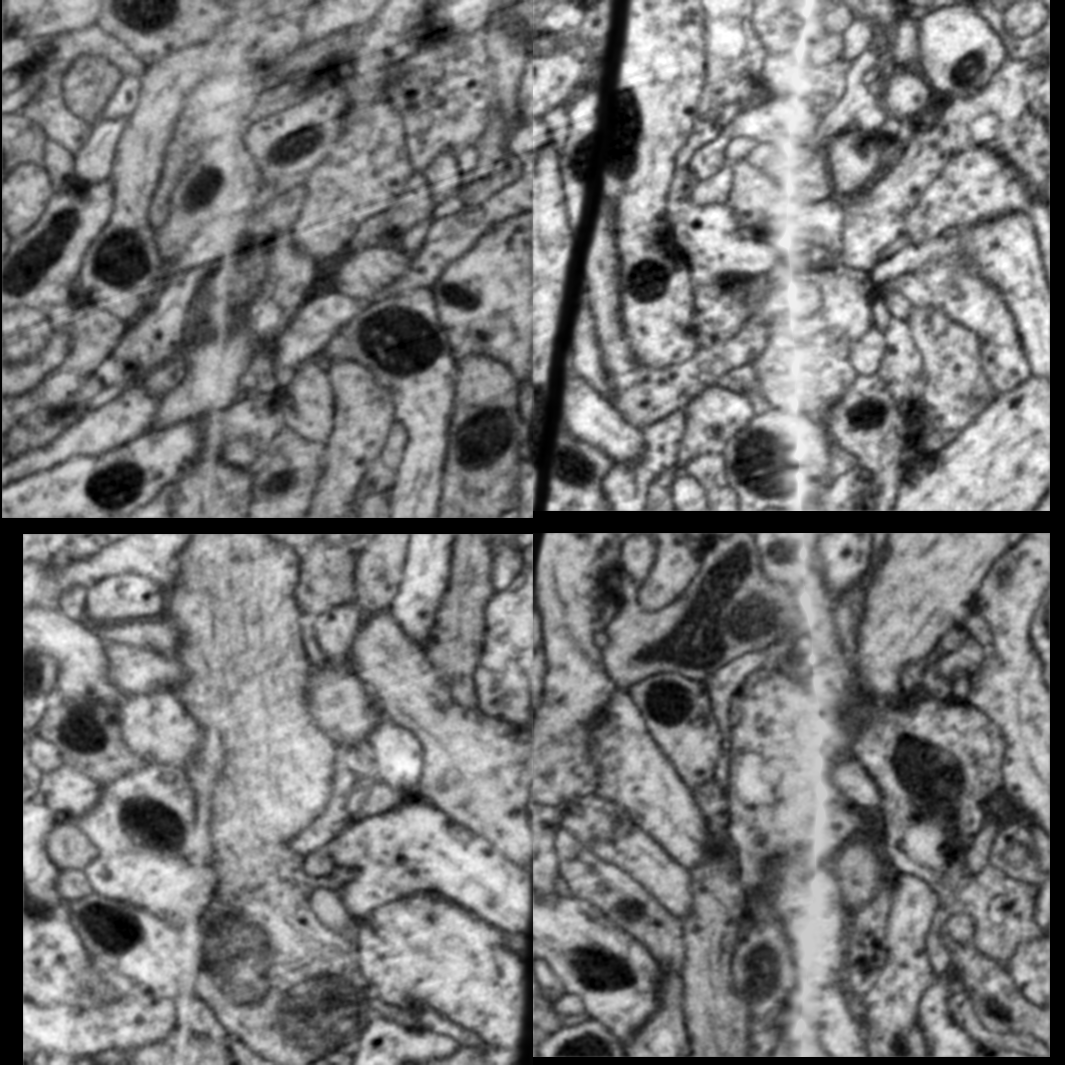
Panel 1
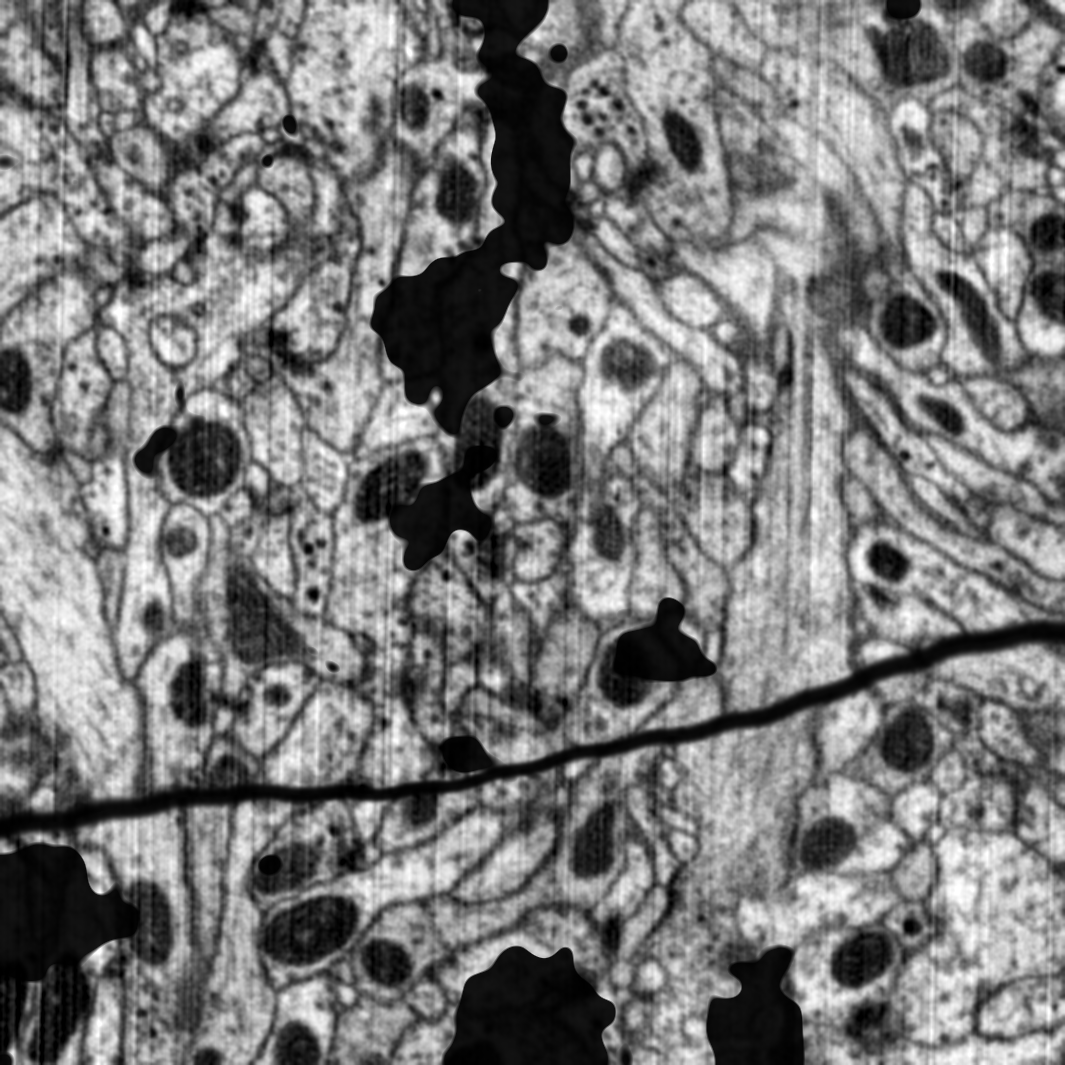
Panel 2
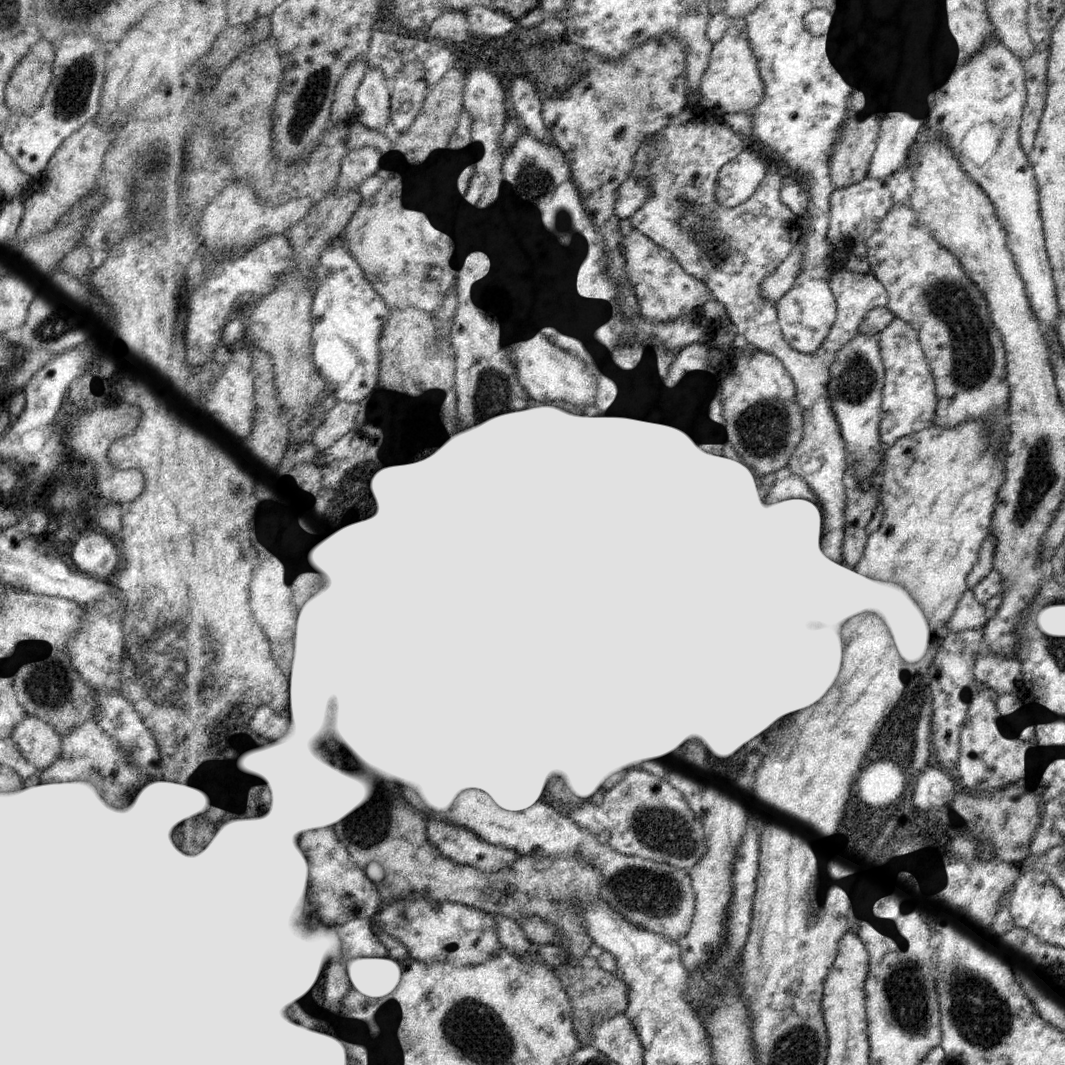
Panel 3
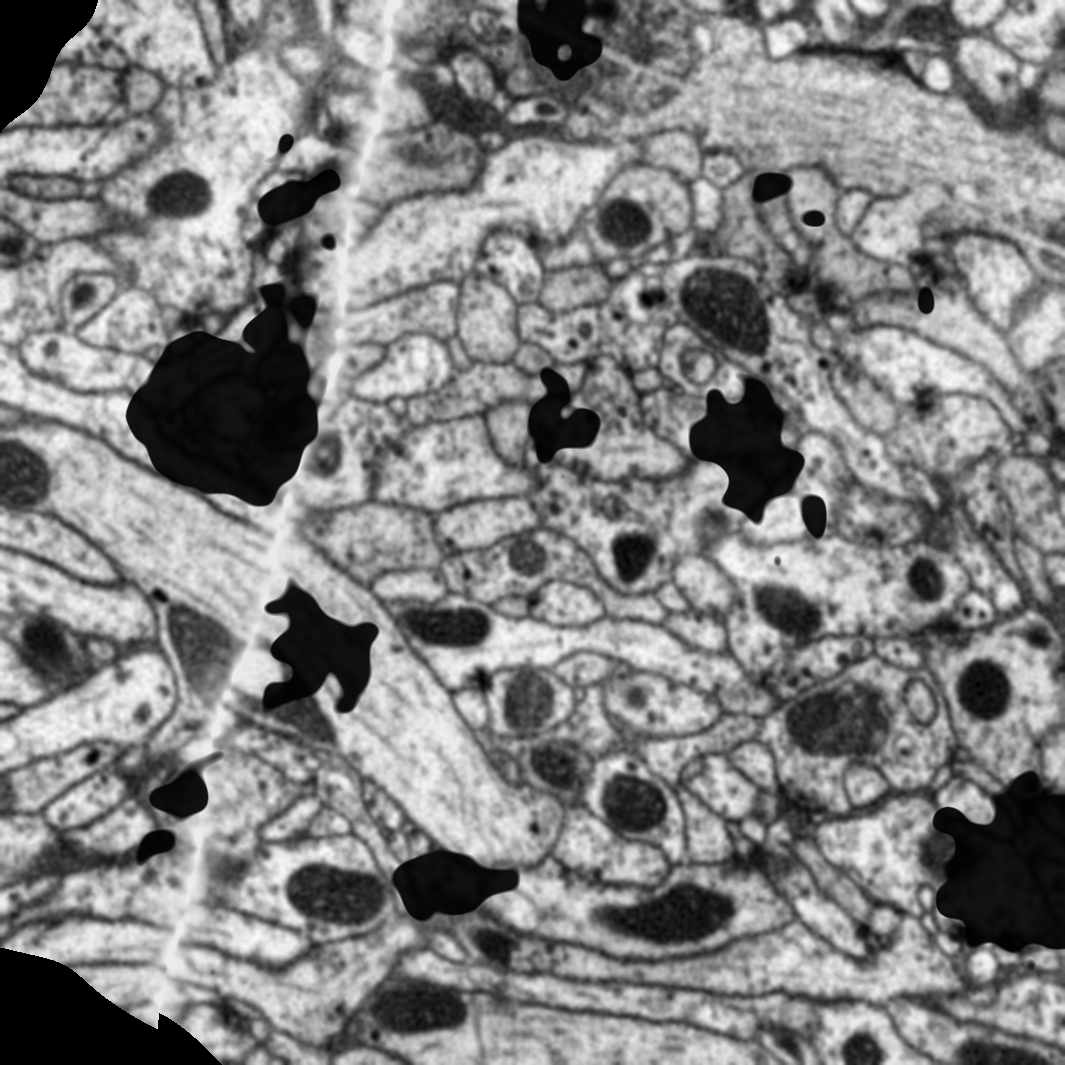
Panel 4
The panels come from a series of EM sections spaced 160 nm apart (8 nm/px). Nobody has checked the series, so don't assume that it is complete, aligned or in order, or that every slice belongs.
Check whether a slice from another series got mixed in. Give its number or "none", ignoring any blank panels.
none

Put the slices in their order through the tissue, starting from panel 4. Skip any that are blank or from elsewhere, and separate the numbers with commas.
4, 3, 2, 1

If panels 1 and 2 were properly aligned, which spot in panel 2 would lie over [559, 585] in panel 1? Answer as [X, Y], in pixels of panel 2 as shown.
[390, 590]

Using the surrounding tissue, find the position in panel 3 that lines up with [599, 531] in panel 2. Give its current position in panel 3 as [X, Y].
[362, 503]

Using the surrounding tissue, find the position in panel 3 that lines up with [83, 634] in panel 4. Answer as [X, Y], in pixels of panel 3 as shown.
[920, 925]

